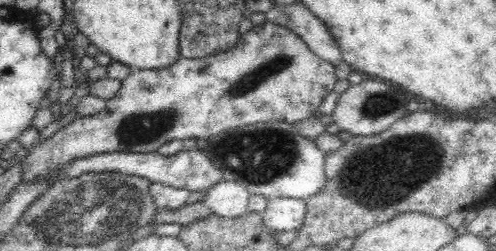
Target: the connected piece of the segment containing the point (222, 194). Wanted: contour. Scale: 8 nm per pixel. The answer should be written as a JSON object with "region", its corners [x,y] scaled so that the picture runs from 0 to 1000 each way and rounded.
{"region":[[[450,713],[411,761],[407,809],[435,861],[480,869],[500,845],[506,777],[490,737]]]}

